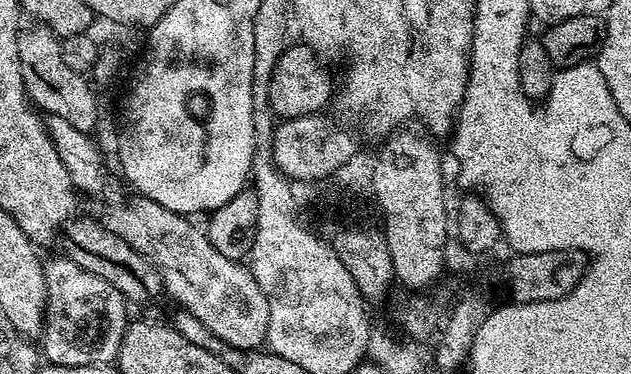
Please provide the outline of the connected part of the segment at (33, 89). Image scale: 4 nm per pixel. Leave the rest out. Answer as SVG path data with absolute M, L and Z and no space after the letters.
M37 22L29 26L31 28L23 27L19 31L18 53L20 74L24 78L30 103L46 116L60 114L60 118L76 126L76 130L93 133L98 124L98 96L90 89L91 81L83 73L72 70L72 66L64 63L62 40L49 26Z

